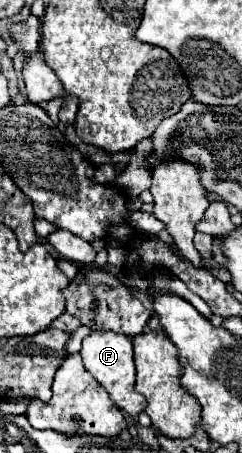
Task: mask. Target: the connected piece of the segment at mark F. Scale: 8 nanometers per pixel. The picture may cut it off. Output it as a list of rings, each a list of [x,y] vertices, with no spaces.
[[[92,331],[84,341],[82,341],[82,351],[84,367],[92,373],[92,377],[106,389],[110,399],[114,401],[116,407],[124,409],[132,417],[136,417],[140,411],[146,407],[144,395],[136,393],[134,389],[134,361],[132,361],[132,339],[120,333],[110,333],[110,331]]]

